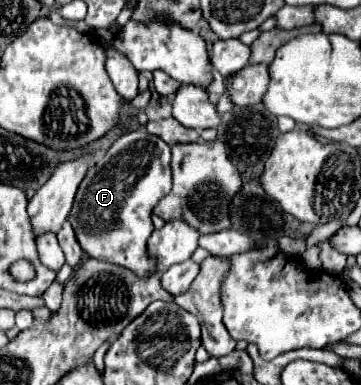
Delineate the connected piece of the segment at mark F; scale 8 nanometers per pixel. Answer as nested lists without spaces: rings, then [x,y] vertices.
[[[134,130],[120,136],[90,170],[78,188],[70,222],[82,250],[102,262],[124,266],[138,276],[148,276],[156,264],[148,260],[148,236],[152,234],[152,210],[170,192],[170,146],[150,136],[146,130]]]

